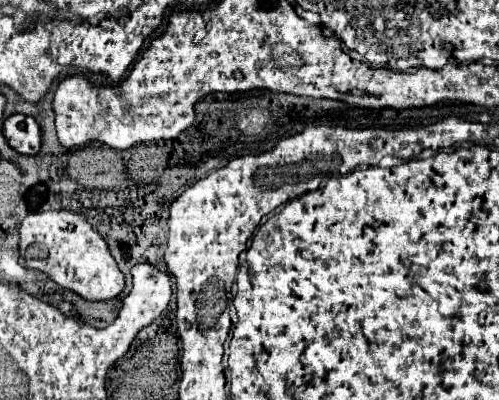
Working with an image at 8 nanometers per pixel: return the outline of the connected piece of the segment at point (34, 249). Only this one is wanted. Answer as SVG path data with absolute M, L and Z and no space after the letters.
M58 210L28 214L20 226L20 264L46 272L56 284L86 300L110 300L124 290L124 274L118 270L108 244L86 216Z

